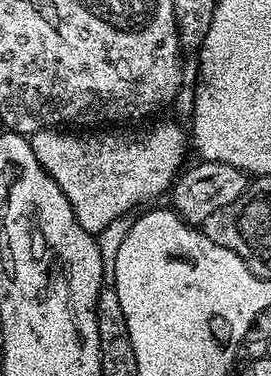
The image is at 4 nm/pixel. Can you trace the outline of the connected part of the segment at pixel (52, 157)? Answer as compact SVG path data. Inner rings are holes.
M158 123L155 125L155 127L144 128L143 131L126 131L126 130L130 130L130 129L98 129L98 130L95 130L93 133L79 133L77 130L74 130L74 129L59 129L56 127L46 127L43 129L43 131L37 131L36 134L29 136L29 141L30 141L30 144L32 145L32 153L36 153L36 161L40 161L40 165L42 166L42 168L44 168L47 171L47 173L50 174L50 176L52 177L52 181L56 181L56 185L60 185L60 189L64 193L64 197L68 197L68 205L72 205L72 213L76 213L76 221L80 221L80 225L82 226L82 228L84 228L84 230L87 233L95 237L98 236L100 232L103 231L103 229L105 229L105 227L107 227L108 225L112 225L112 221L116 221L117 219L119 219L120 217L124 217L125 215L130 215L131 212L133 212L132 210L133 207L139 206L138 208L141 208L143 205L146 205L146 204L141 205L141 203L148 202L149 199L152 199L156 195L160 194L161 191L162 191L162 194L164 192L167 192L170 189L171 185L173 184L174 180L178 178L180 172L183 170L184 164L187 162L187 160L185 161L185 159L186 159L186 143L188 147L188 135L187 135L187 132L185 135L185 133L182 132L181 129L178 128L176 124Z

